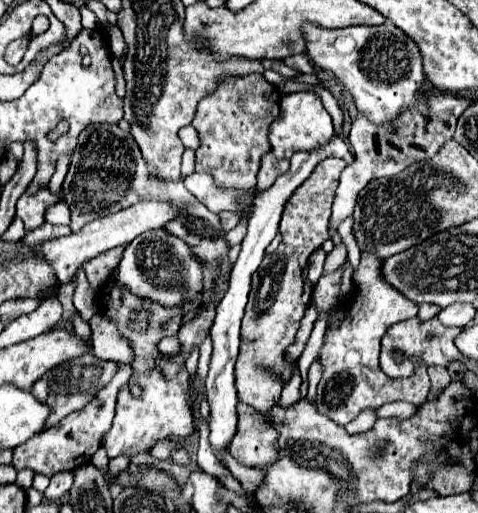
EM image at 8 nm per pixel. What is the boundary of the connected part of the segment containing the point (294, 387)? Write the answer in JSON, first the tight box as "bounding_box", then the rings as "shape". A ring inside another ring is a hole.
{"bounding_box":[279,364,301,406],"shape":[[[296,364],[293,369],[291,379],[287,384],[285,384],[285,388],[283,388],[283,394],[281,394],[281,400],[279,400],[279,404],[281,404],[281,406],[291,406],[291,404],[295,404],[295,402],[299,400],[301,376],[299,376],[298,369],[298,364]]]}

